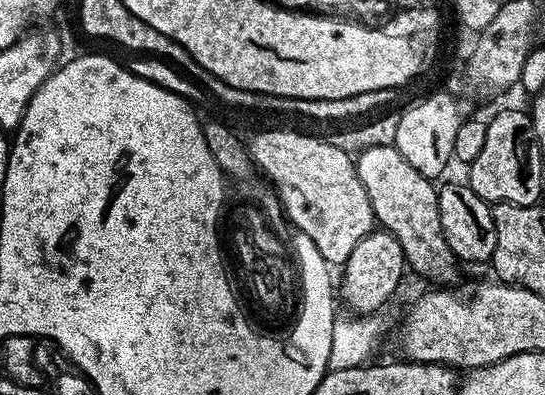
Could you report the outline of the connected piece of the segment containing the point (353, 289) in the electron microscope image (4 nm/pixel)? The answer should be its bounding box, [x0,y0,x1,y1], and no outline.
[339,228,407,316]

